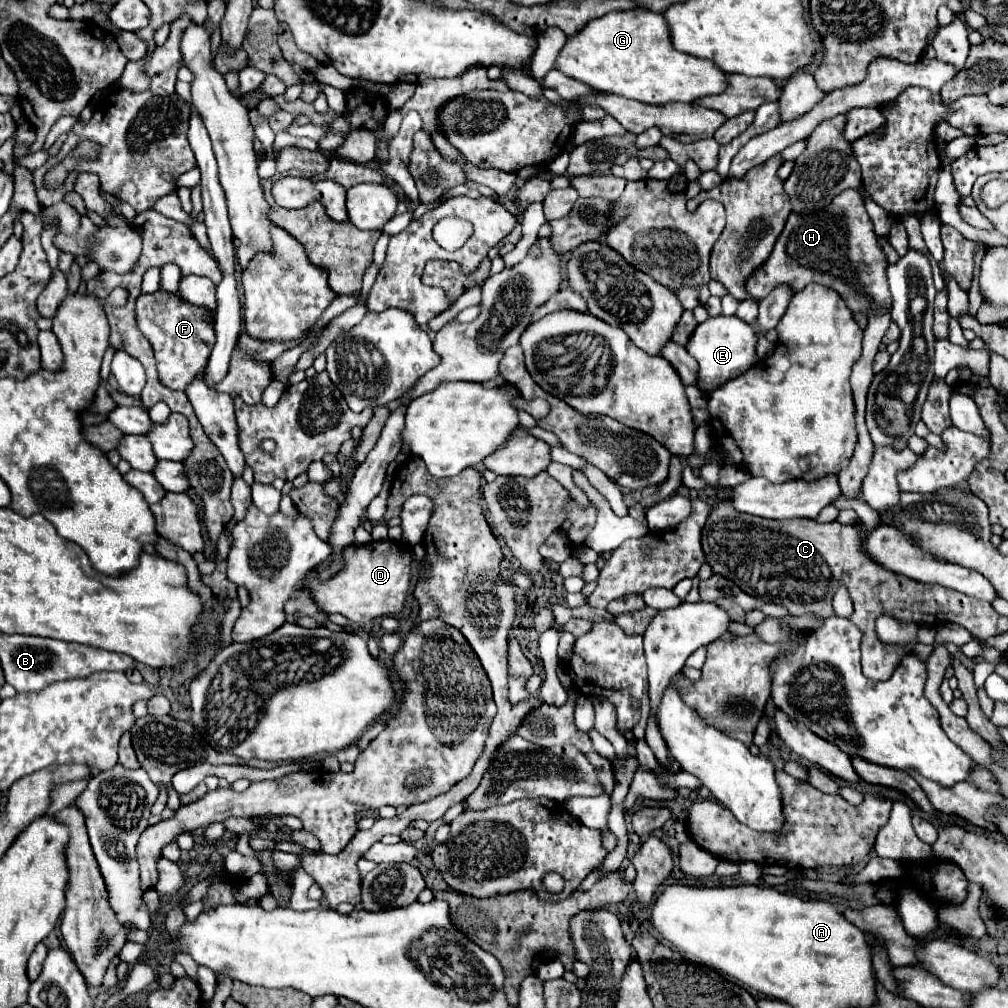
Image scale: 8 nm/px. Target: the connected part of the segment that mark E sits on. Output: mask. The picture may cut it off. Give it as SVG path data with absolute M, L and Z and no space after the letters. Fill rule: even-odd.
M711 297L705 305L705 309L709 311L709 319L699 323L695 327L695 331L691 333L685 349L691 353L691 357L695 357L695 361L699 363L699 375L697 375L697 389L703 391L705 395L713 393L719 385L723 385L725 381L729 381L731 377L741 375L743 371L747 371L753 363L755 363L755 343L757 343L757 335L753 331L751 325L743 323L741 319L727 317L721 315L721 299L719 297Z

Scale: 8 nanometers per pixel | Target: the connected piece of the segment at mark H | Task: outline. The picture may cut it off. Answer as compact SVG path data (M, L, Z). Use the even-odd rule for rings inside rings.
M845 189L827 209L815 215L789 215L771 257L745 281L745 291L749 299L761 301L777 285L789 285L797 293L795 285L821 283L835 289L851 311L885 313L891 309L885 269L887 259L877 243L861 195L857 189Z

